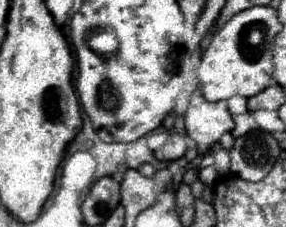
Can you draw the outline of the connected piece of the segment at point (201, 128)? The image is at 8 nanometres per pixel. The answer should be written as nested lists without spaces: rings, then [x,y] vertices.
[[[200,93],[192,95],[188,111],[184,115],[184,123],[186,133],[196,143],[200,155],[208,153],[224,133],[230,133],[234,129],[234,121],[226,101],[208,103]]]

